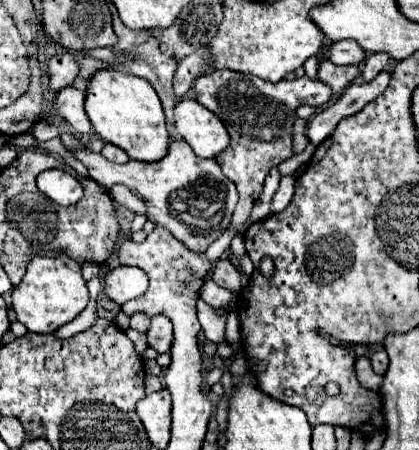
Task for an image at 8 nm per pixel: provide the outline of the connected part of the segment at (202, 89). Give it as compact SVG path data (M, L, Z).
M218 69L210 75L202 75L194 83L196 101L202 103L206 109L216 113L222 123L228 127L228 133L232 137L226 151L222 151L216 161L222 163L224 175L234 181L238 189L238 205L234 209L232 227L240 227L248 221L252 205L256 203L264 177L268 175L270 167L280 165L284 159L292 155L292 123L296 119L296 107L298 105L316 105L322 107L330 101L332 91L328 85L320 83L318 79L292 79L292 81L262 81L244 73L236 73L232 69Z

